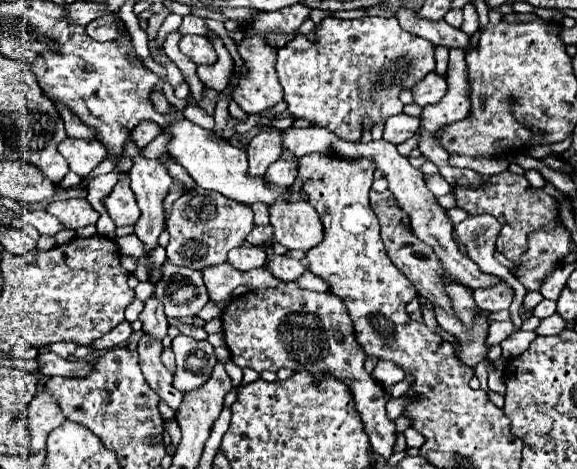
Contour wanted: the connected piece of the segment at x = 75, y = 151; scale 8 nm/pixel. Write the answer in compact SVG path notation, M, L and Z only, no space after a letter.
M67 137L63 145L59 145L59 153L67 159L69 169L77 175L89 175L107 155L107 149L99 145L99 141L75 141Z

